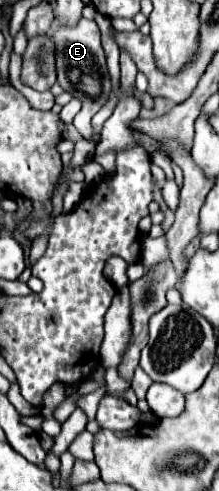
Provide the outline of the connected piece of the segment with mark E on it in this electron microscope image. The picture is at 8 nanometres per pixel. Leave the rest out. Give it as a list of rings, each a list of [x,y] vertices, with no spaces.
[[[81,19],[75,29],[57,29],[53,33],[53,43],[57,47],[55,59],[57,59],[57,83],[69,91],[73,97],[79,97],[83,107],[73,119],[73,125],[81,133],[81,137],[99,143],[101,137],[93,137],[93,125],[91,119],[93,115],[101,109],[101,105],[107,101],[111,93],[111,81],[107,77],[107,63],[105,63],[105,53],[101,47],[101,33],[95,21]]]

